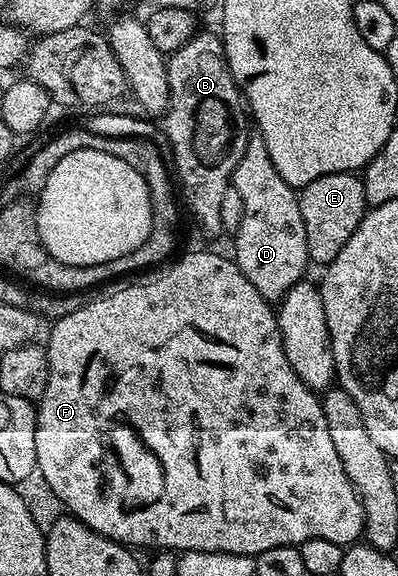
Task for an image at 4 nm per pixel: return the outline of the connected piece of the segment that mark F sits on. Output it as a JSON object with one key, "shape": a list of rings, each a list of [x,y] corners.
{"shape":[[[192,251],[189,255],[181,257],[177,263],[169,262],[163,268],[157,279],[152,279],[149,283],[132,283],[121,286],[114,297],[100,297],[98,301],[90,301],[83,309],[78,309],[74,313],[69,313],[67,317],[55,320],[51,324],[52,332],[48,335],[46,350],[48,352],[48,380],[46,381],[46,393],[35,404],[36,409],[36,428],[34,429],[34,449],[36,450],[36,470],[39,478],[44,478],[44,483],[64,502],[63,510],[67,514],[80,519],[92,531],[105,535],[107,539],[112,539],[116,543],[122,543],[129,549],[136,547],[152,547],[151,549],[163,549],[173,553],[183,553],[186,551],[205,551],[206,553],[226,553],[227,555],[247,555],[255,557],[261,555],[266,549],[275,547],[294,547],[314,537],[322,537],[322,541],[334,541],[338,546],[347,548],[357,542],[364,533],[364,510],[360,495],[354,489],[346,469],[342,469],[342,461],[338,461],[338,452],[334,449],[334,441],[330,438],[330,428],[326,426],[326,413],[322,413],[320,404],[321,396],[315,391],[311,391],[294,373],[290,361],[286,361],[286,353],[282,345],[280,336],[280,324],[277,312],[273,304],[246,281],[242,269],[231,258],[224,255],[215,255],[212,251]]]}

